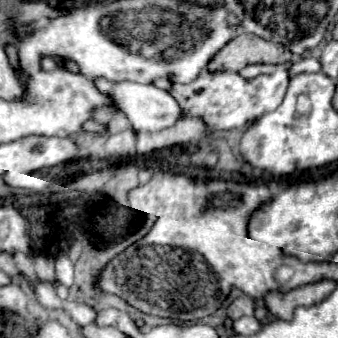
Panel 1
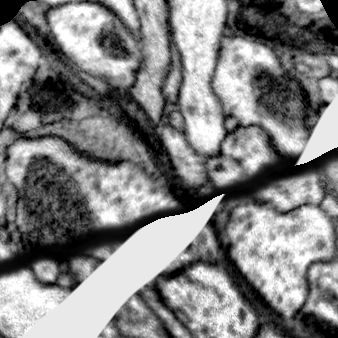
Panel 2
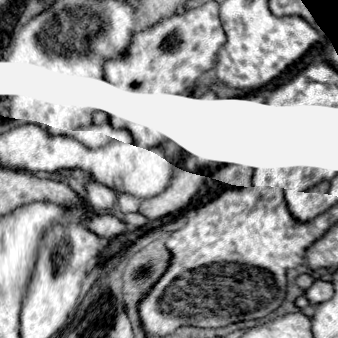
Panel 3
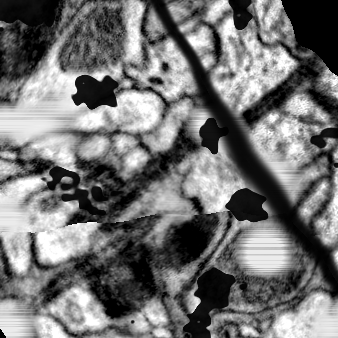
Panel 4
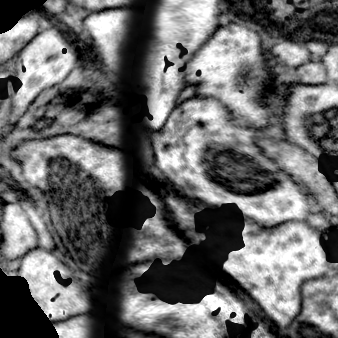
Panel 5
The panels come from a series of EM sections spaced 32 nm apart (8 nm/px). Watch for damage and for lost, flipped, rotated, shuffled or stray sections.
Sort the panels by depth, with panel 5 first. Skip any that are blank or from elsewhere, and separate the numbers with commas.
5, 2, 3, 4, 1

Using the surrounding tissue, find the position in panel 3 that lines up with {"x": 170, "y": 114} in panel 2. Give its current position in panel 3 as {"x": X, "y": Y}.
{"x": 121, "y": 208}

